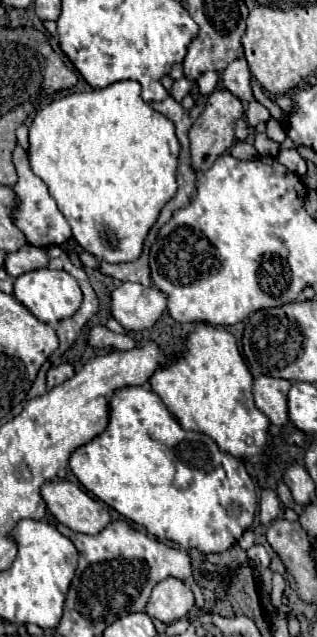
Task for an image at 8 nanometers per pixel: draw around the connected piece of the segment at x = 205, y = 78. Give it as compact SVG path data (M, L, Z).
M206 72L196 81L198 89L202 95L211 94L218 83L219 77L216 72Z

